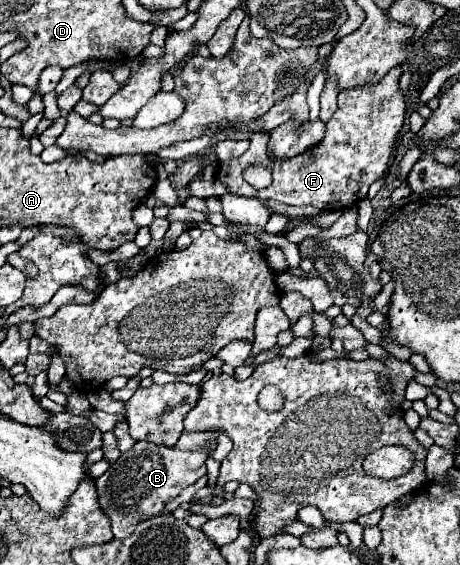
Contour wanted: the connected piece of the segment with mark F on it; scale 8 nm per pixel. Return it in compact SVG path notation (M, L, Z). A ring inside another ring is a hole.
M394 67L386 73L386 77L376 85L356 87L350 91L342 91L338 97L338 109L332 115L332 119L326 123L326 135L322 143L314 145L306 153L300 153L286 161L272 161L268 157L266 133L256 133L250 139L250 147L244 155L232 161L220 163L216 177L228 185L228 189L236 195L248 195L248 197L262 197L262 199L276 199L286 205L294 207L316 207L316 209L348 209L358 205L366 193L368 187L380 179L390 163L392 145L398 137L398 131L404 125L404 113L406 103L398 89L402 69ZM250 165L268 165L272 167L272 185L262 191L254 191L246 179L244 169Z

